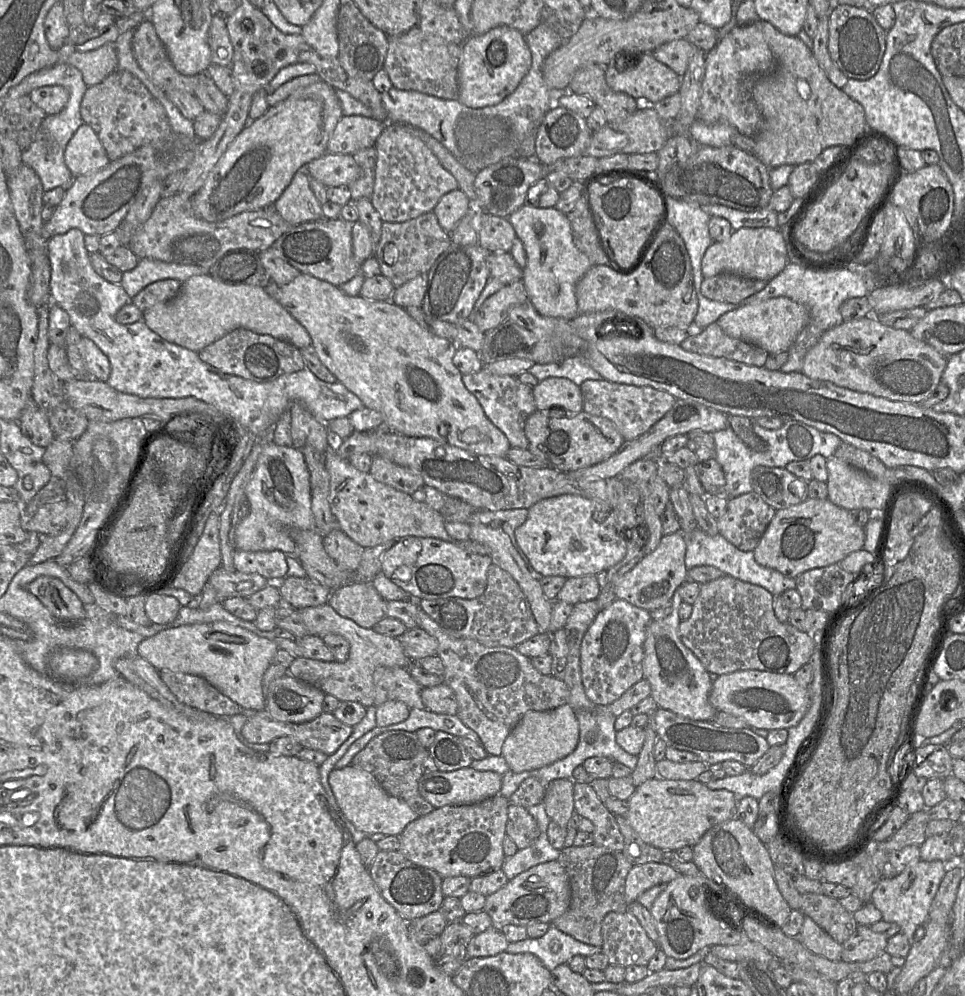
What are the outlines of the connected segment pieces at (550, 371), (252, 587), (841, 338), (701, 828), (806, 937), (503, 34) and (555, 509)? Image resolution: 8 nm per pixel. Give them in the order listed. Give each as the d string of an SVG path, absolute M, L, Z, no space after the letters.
M572 355L558 362L535 363L529 370L538 381L550 377L567 378L580 386L585 380L601 380L601 375L594 370L582 355Z
M222 566L209 577L208 584L217 592L218 598L224 600L231 597L248 598L267 586L269 580L257 573L230 572Z
M871 315L843 322L824 332L806 353L801 372L813 380L830 381L853 391L916 404L940 384L947 361L948 356L917 340L910 331L886 326Z
M652 778L638 786L628 801L626 820L647 844L676 851L696 845L716 825L736 817L737 800L728 790L712 790L697 780Z
M805 916L798 940L812 953L831 961L840 961L842 944L835 941L810 917Z
M508 26L495 27L485 34L472 34L461 45L458 68L458 100L470 108L484 108L503 101L514 92L531 65L525 35Z
M566 494L540 500L528 509L528 517L515 530L515 537L533 568L543 577L595 576L622 561L627 552L626 543L617 531L616 518L611 506L606 502L578 495Z

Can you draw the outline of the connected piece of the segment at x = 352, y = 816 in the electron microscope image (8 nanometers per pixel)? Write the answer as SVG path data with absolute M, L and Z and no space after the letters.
M353 765L333 769L329 784L344 816L367 834L398 836L410 822L420 817L406 802L388 794L370 772Z

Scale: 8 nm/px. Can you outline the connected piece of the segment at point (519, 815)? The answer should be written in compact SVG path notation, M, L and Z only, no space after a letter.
M509 804L506 835L513 840L519 850L522 850L536 842L540 829L526 808Z

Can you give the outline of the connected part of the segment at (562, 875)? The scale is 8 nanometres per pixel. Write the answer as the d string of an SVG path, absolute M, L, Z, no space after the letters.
M554 860L533 866L508 880L505 886L486 897L484 911L491 917L495 929L509 924L527 927L534 923L552 923L568 909L570 898L567 873Z

